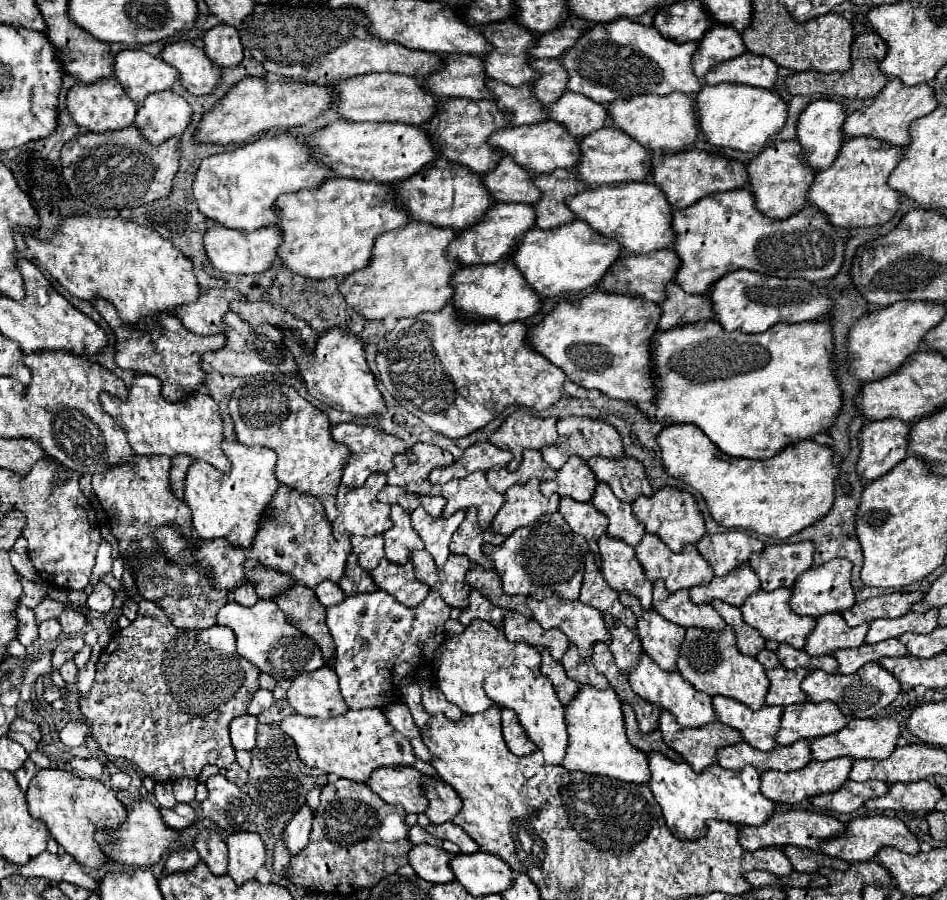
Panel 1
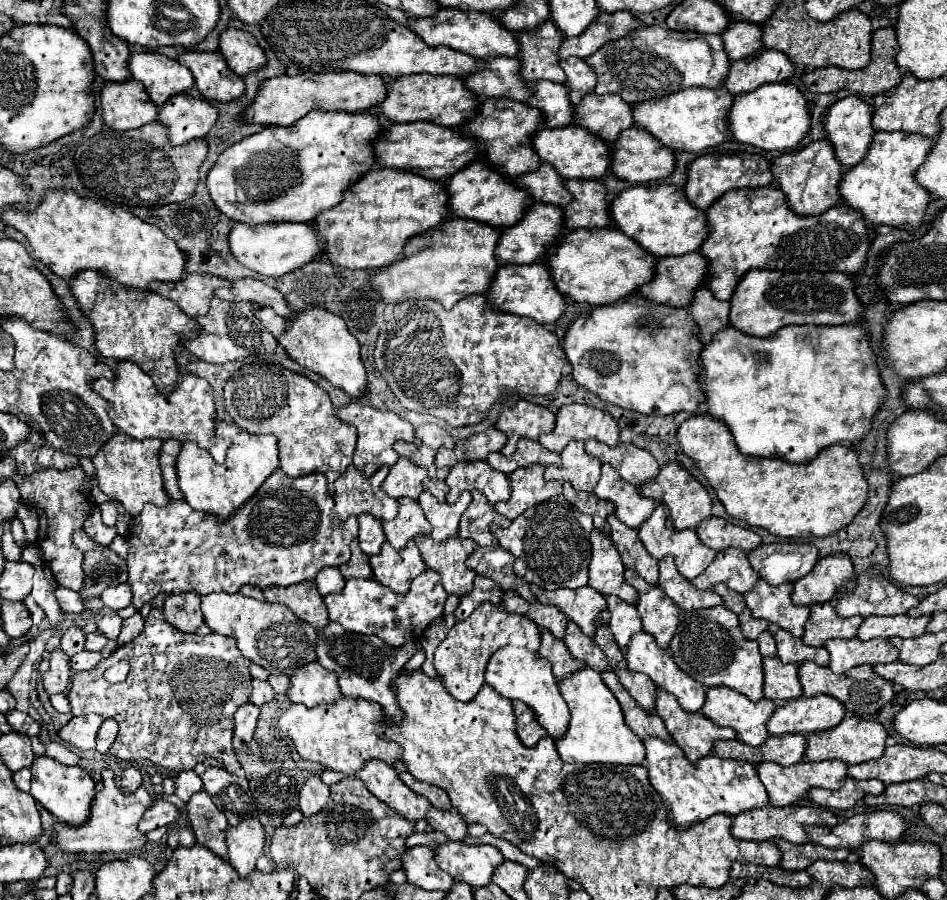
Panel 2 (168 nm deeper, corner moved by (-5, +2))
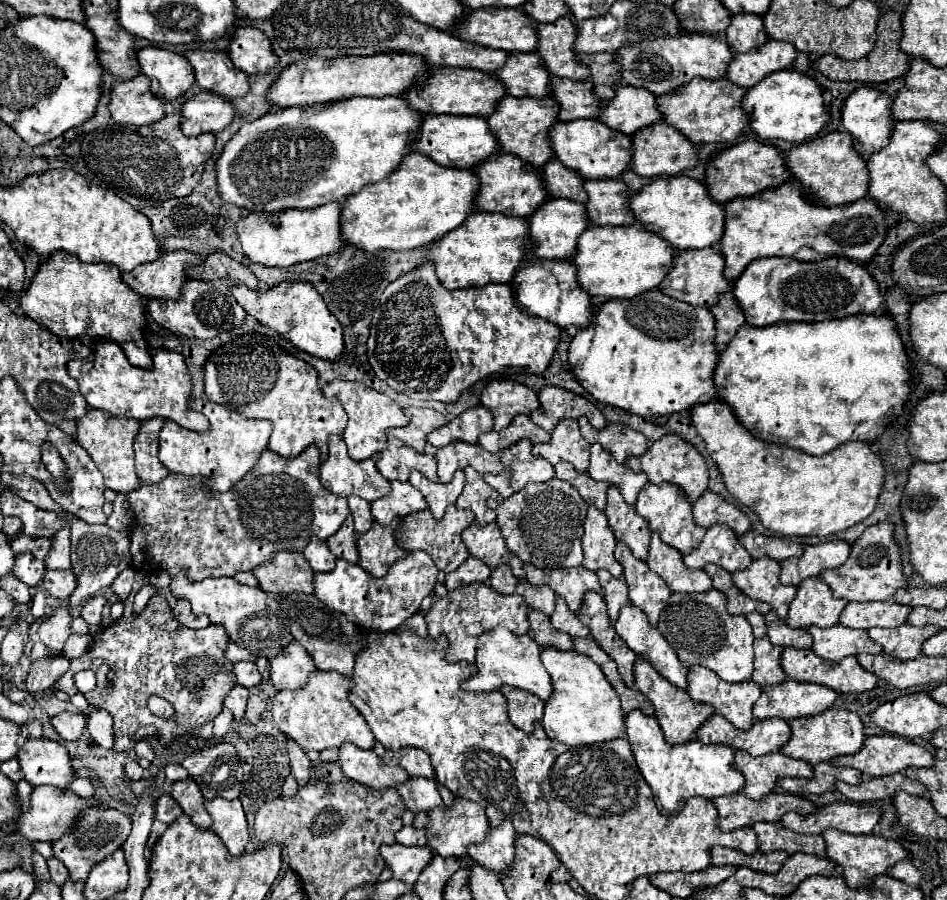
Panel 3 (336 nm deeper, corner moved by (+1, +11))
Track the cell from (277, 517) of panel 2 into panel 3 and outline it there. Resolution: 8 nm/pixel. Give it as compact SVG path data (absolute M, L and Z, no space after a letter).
M313 446L305 448L305 452L301 452L297 458L289 458L289 460L277 456L271 450L265 450L263 456L259 458L257 466L253 470L249 470L243 476L243 480L239 480L229 492L223 492L223 494L221 492L205 492L205 488L203 488L203 484L201 484L199 478L191 478L189 480L187 476L181 476L181 474L169 474L159 484L151 484L151 486L145 486L143 484L143 486L139 486L137 490L133 490L129 494L129 504L133 508L133 524L129 528L129 536L131 536L131 566L135 568L135 572L143 570L147 574L157 574L161 570L161 572L167 572L171 578L177 572L185 570L187 576L189 576L189 580L199 582L199 580L205 580L209 576L235 576L237 572L253 570L253 568L257 568L261 564L267 564L267 560L271 560L275 552L303 552L305 546L309 544L309 532L311 532L311 536L315 536L319 540L327 540L329 536L333 536L341 528L341 524L349 516L349 506L347 506L347 498L335 496L327 488L323 488L323 484L319 480L319 466L321 466L319 464L319 452Z

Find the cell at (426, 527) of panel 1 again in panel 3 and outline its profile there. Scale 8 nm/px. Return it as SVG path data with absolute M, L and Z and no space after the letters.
M413 470L409 482L423 494L423 498L427 500L429 510L433 512L433 516L435 516L437 520L441 520L443 514L445 514L445 508L447 508L449 504L455 504L457 496L463 492L465 474L459 470L459 472L453 476L451 482L441 484L441 482L431 482L431 480L427 480L421 472Z

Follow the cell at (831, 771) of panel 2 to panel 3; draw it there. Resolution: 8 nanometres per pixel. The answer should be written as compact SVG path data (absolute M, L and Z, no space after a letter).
M737 750L735 766L745 776L745 796L753 800L761 800L769 792L773 792L779 778L813 778L813 764L785 756L783 752L771 752L753 758L749 752Z

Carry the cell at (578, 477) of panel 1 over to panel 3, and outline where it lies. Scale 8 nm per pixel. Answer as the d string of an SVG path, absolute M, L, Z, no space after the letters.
M561 420L551 434L549 444L535 444L533 456L549 460L553 466L557 462L569 462L577 472L587 472L589 466L589 442L579 434L577 420Z

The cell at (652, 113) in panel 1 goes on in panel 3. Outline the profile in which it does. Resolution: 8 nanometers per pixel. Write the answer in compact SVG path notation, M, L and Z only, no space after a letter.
M727 78L721 80L691 80L685 88L669 92L669 96L657 96L657 108L665 124L677 128L693 144L703 142L733 142L747 128L747 114L741 112L741 98L745 90Z

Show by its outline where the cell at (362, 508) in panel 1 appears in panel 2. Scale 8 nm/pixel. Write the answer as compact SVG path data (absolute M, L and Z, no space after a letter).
M353 465L341 473L341 477L335 481L335 513L341 521L345 521L349 515L359 513L371 513L373 517L387 521L395 517L397 513L397 499L383 493L381 483L387 477L389 467L383 465L377 473L371 477L365 477L361 471L357 471Z

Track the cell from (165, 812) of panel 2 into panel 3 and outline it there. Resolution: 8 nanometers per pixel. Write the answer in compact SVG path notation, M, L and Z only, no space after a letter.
M95 808L85 812L81 822L77 824L77 830L73 830L71 834L65 834L61 840L53 844L53 852L55 852L55 858L59 858L71 870L71 880L83 882L87 880L89 870L95 864L99 864L105 856L109 856L111 852L123 846L129 832L131 832L131 816L113 808Z

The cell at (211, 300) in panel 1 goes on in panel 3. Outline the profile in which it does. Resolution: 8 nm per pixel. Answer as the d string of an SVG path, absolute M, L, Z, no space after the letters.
M163 252L159 260L123 274L123 280L141 296L177 300L187 282L187 264L203 264L203 260L191 252Z

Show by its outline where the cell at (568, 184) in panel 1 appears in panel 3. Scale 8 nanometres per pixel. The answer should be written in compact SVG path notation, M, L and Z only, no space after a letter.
M619 178L585 180L583 188L589 196L585 208L593 226L629 226L633 214L627 206L627 186Z

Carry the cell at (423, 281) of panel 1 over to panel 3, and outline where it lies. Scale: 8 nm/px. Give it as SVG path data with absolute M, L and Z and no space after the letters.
M471 212L459 228L433 242L425 256L425 262L431 262L435 266L437 278L445 290L485 286L489 282L509 282L519 264L525 260L527 228L529 226L525 218Z

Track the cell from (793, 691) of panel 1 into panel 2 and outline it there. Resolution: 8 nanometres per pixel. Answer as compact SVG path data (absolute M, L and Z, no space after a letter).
M765 657L763 659L763 671L765 671L765 683L763 683L763 695L767 699L795 699L803 695L801 683L797 679L797 665L795 663L783 663L779 657Z

